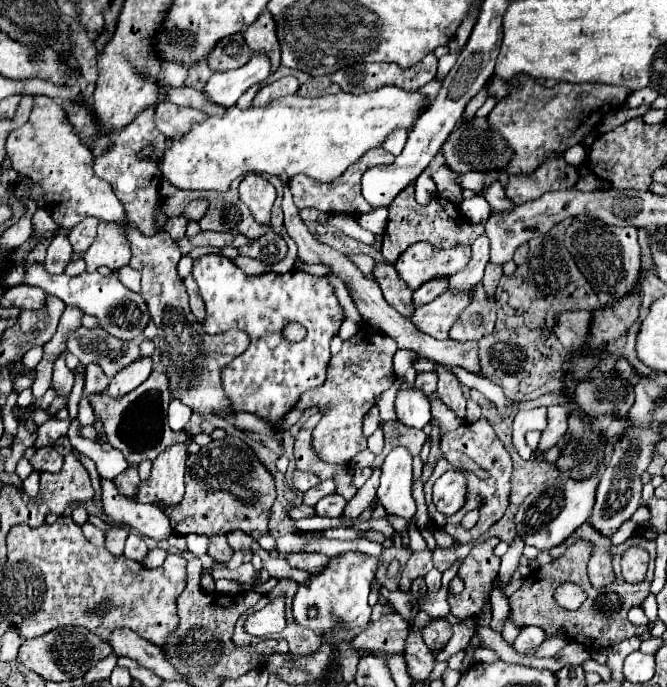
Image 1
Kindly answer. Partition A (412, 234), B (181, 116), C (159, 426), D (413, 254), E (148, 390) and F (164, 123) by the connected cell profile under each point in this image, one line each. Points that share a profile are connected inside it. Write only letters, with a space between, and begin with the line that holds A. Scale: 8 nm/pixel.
A
B F
C E
D

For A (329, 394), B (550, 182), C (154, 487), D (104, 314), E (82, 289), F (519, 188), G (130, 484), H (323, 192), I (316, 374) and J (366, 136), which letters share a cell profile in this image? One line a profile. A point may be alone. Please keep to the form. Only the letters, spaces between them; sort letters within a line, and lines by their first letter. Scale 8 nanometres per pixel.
A
B F
C
D E
G
H
I
J

